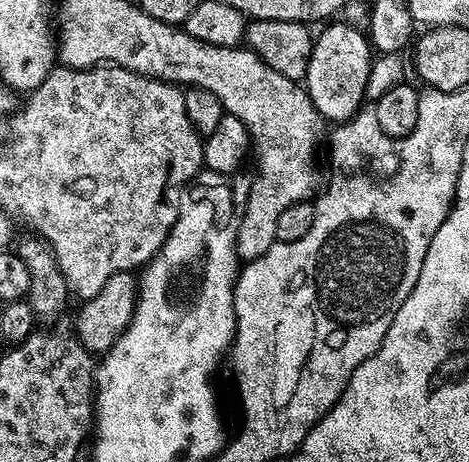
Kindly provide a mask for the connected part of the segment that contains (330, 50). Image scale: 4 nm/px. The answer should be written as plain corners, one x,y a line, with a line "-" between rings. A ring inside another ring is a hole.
332,22
314,36
305,86
313,105
324,120
338,125
352,119
367,99
367,82
373,62
373,48
368,36
347,23

